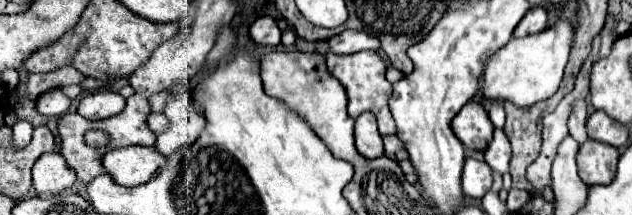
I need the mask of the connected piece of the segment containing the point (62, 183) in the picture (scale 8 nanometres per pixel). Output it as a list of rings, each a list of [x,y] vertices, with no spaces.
[[[59,152],[43,154],[33,166],[33,188],[39,194],[59,194],[77,182],[75,170]]]

